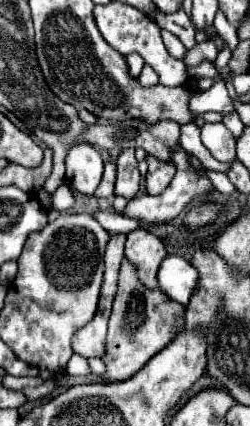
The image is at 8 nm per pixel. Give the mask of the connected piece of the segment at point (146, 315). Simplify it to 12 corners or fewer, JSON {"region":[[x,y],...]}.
{"region":[[121,261],[103,381],[131,379],[173,335],[183,305]]}

